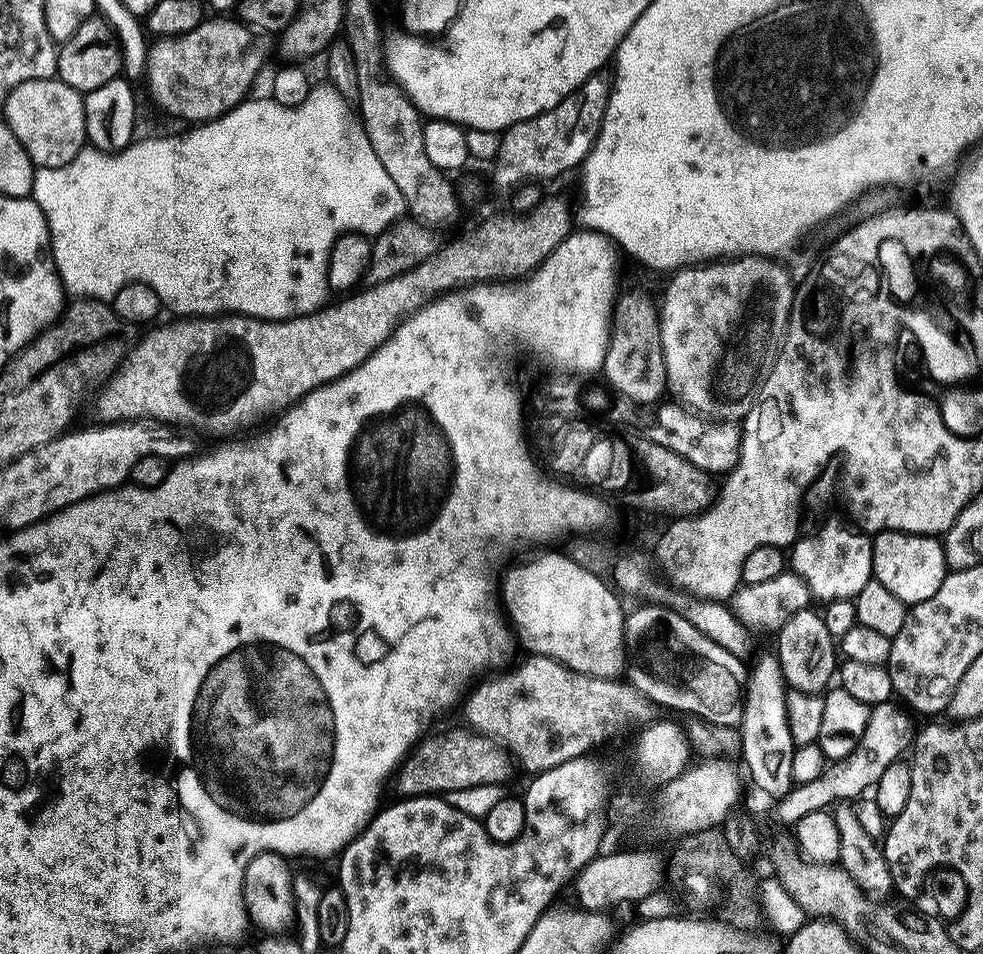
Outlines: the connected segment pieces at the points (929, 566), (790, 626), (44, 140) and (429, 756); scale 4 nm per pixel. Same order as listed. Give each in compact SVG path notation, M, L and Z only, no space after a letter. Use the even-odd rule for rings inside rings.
M878 532L872 540L872 574L882 582L894 598L902 598L906 605L917 604L938 586L942 586L946 575L944 545L934 536L914 536L911 532Z
M811 607L803 608L790 622L786 622L776 633L776 648L774 655L778 658L780 669L784 675L785 685L791 690L802 690L803 692L823 693L833 683L838 672L838 648L830 630L826 630L826 622L819 611L812 612Z
M58 78L24 82L8 95L2 112L3 123L14 130L18 142L22 142L26 154L30 154L37 168L66 166L66 162L86 147L84 96Z
M462 728L450 734L444 732L432 738L425 737L402 760L392 783L404 798L414 796L445 795L447 792L478 785L502 784L510 772L511 761L495 741L471 729Z

